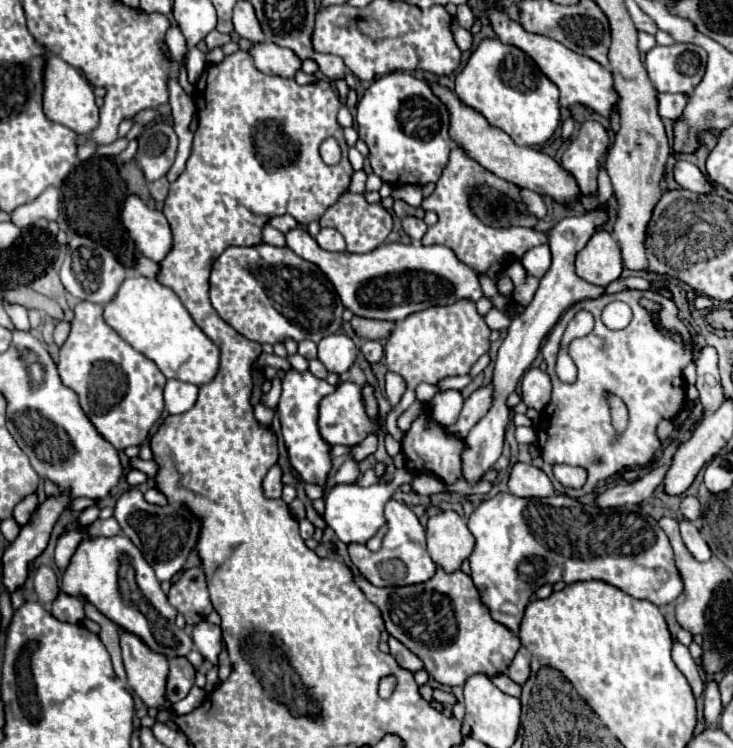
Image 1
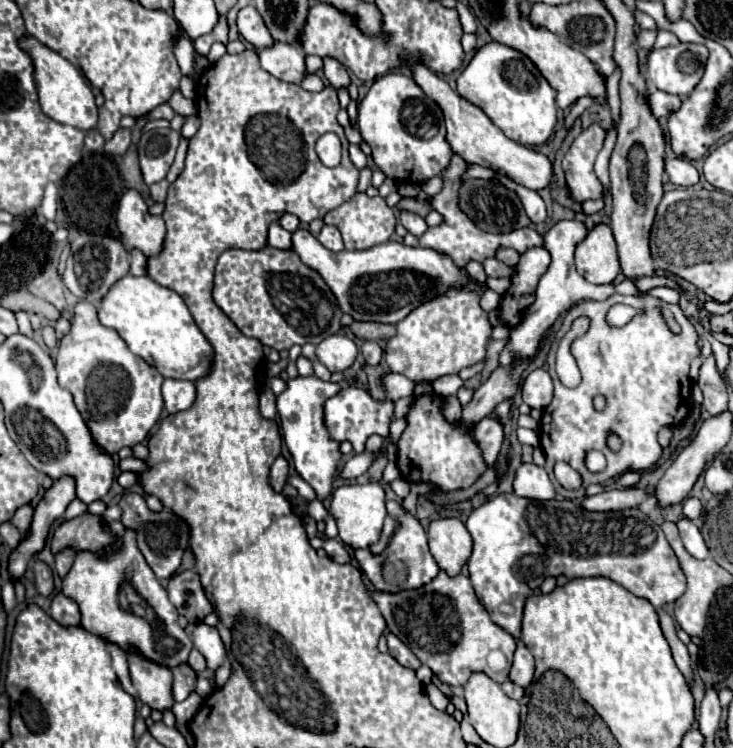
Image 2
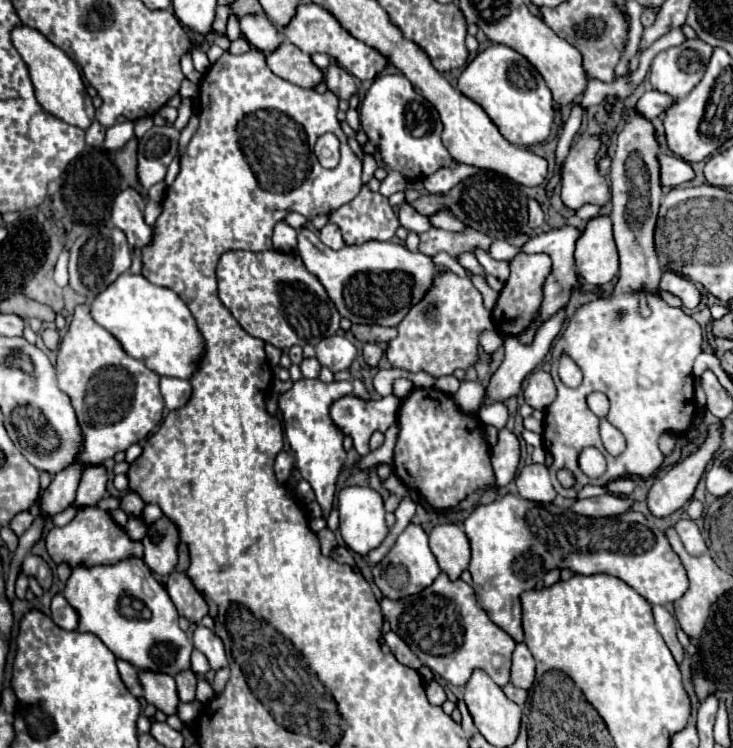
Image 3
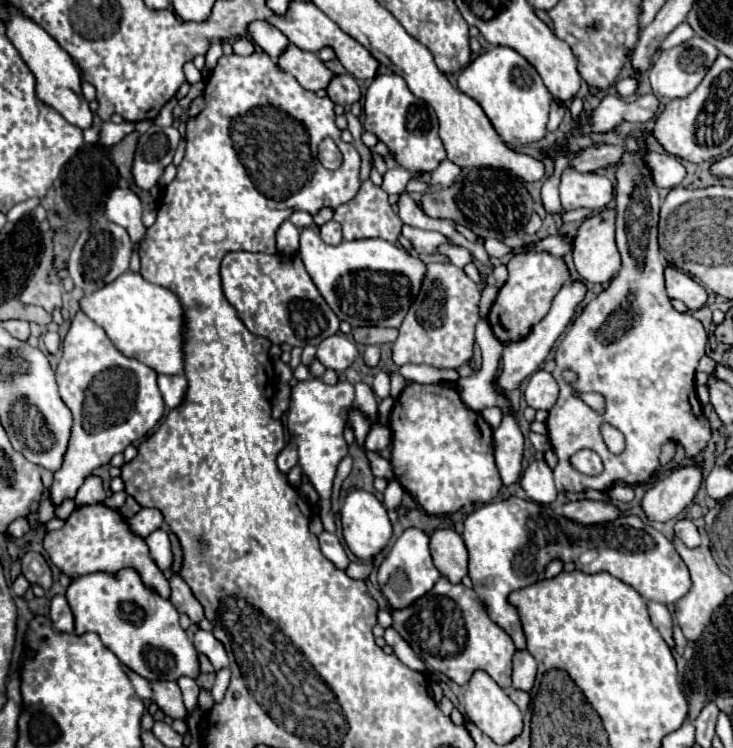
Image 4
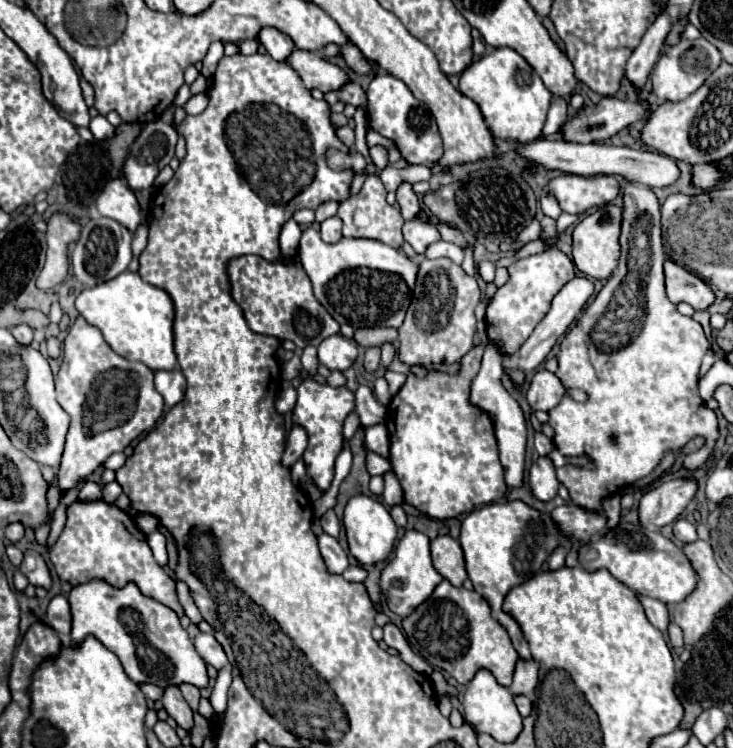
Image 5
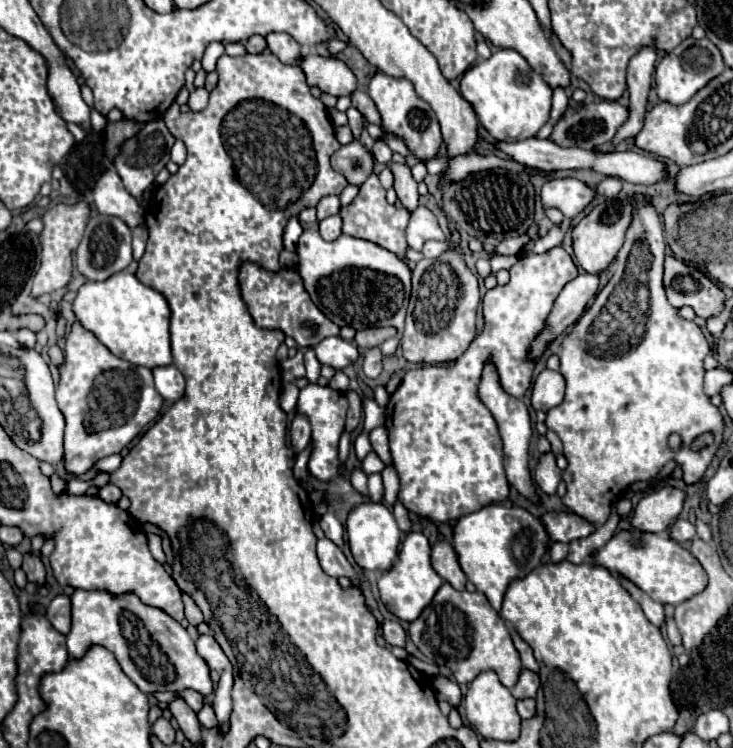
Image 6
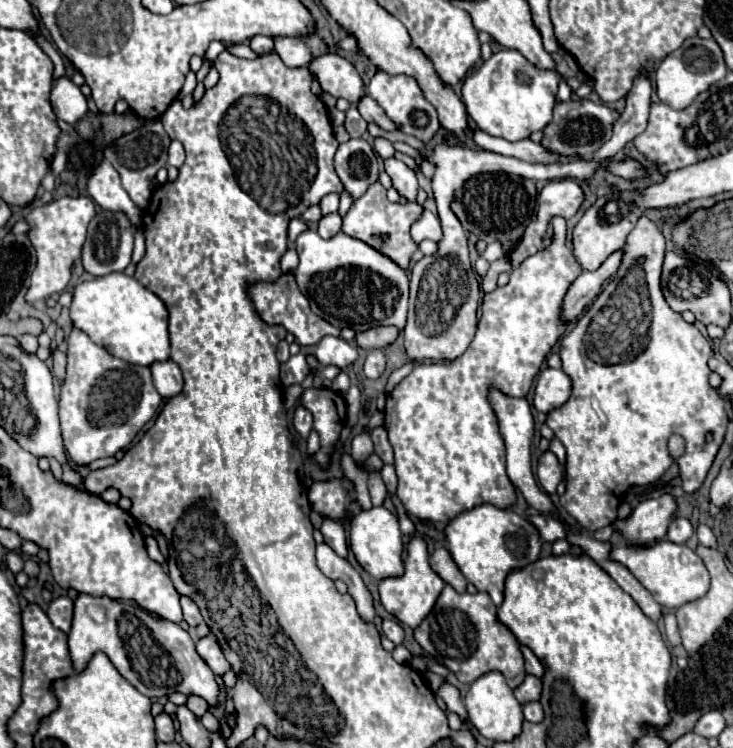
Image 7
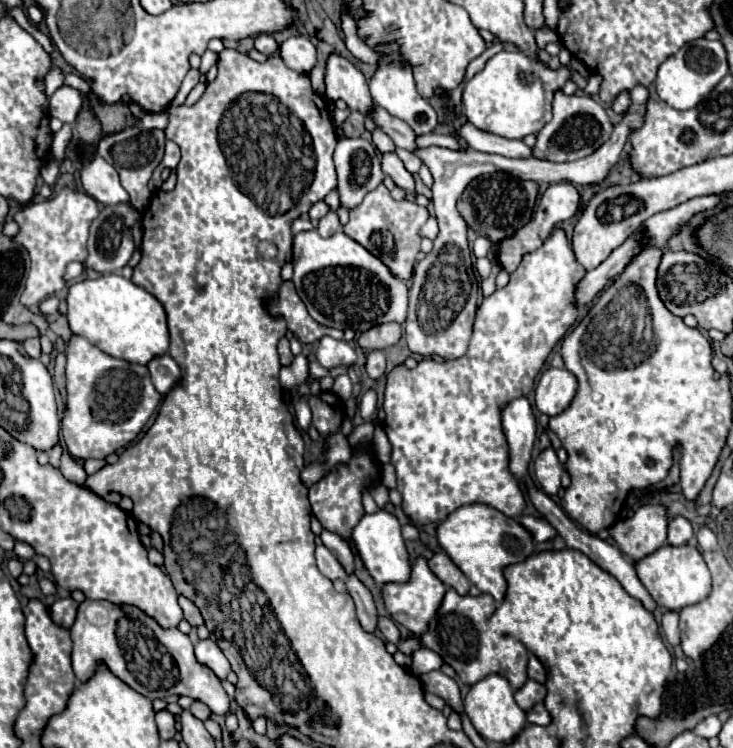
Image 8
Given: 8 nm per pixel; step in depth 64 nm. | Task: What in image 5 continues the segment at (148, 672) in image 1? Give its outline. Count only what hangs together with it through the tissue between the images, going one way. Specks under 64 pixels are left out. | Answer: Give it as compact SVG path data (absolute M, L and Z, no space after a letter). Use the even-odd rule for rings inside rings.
M170 686L164 690L164 698L162 704L166 708L166 712L176 720L176 724L180 728L184 728L186 732L192 730L194 726L194 712L190 712L190 706L186 704L186 700L182 698L180 690L176 686Z

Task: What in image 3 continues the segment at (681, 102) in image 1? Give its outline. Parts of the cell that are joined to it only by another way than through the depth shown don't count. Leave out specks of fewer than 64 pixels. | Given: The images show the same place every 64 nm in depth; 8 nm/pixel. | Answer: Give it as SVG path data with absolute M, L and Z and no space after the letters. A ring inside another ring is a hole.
M650 90L646 92L634 106L634 112L640 114L646 120L654 120L656 116L660 116L660 112L664 112L670 104L674 102L674 98L658 92L658 90Z

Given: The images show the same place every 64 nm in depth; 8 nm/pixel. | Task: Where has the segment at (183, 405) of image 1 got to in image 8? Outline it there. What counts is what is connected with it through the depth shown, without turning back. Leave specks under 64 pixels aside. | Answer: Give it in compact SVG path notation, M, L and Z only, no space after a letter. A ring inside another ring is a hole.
M162 354L150 360L148 370L150 370L152 384L160 394L166 394L180 380L180 366L174 362L170 354Z

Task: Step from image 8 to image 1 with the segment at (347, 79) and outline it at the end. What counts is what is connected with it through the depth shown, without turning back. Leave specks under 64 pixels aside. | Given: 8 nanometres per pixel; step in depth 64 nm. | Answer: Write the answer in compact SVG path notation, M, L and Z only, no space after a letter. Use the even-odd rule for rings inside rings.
M260 42L254 44L250 50L254 64L260 72L272 74L272 76L282 76L282 78L294 78L296 72L302 66L302 60L290 52L290 48L282 48L274 42Z

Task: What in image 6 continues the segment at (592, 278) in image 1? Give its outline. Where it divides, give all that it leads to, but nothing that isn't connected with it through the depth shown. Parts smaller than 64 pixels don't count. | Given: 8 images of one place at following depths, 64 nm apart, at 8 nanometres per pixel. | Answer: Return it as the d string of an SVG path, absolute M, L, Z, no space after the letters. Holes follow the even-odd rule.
M604 200L600 204L596 204L592 208L592 212L588 212L572 230L574 260L580 268L584 268L586 272L602 272L606 270L606 266L616 258L618 250L624 244L624 234L626 228L630 226L632 220L632 210L634 210L634 202L632 200Z

